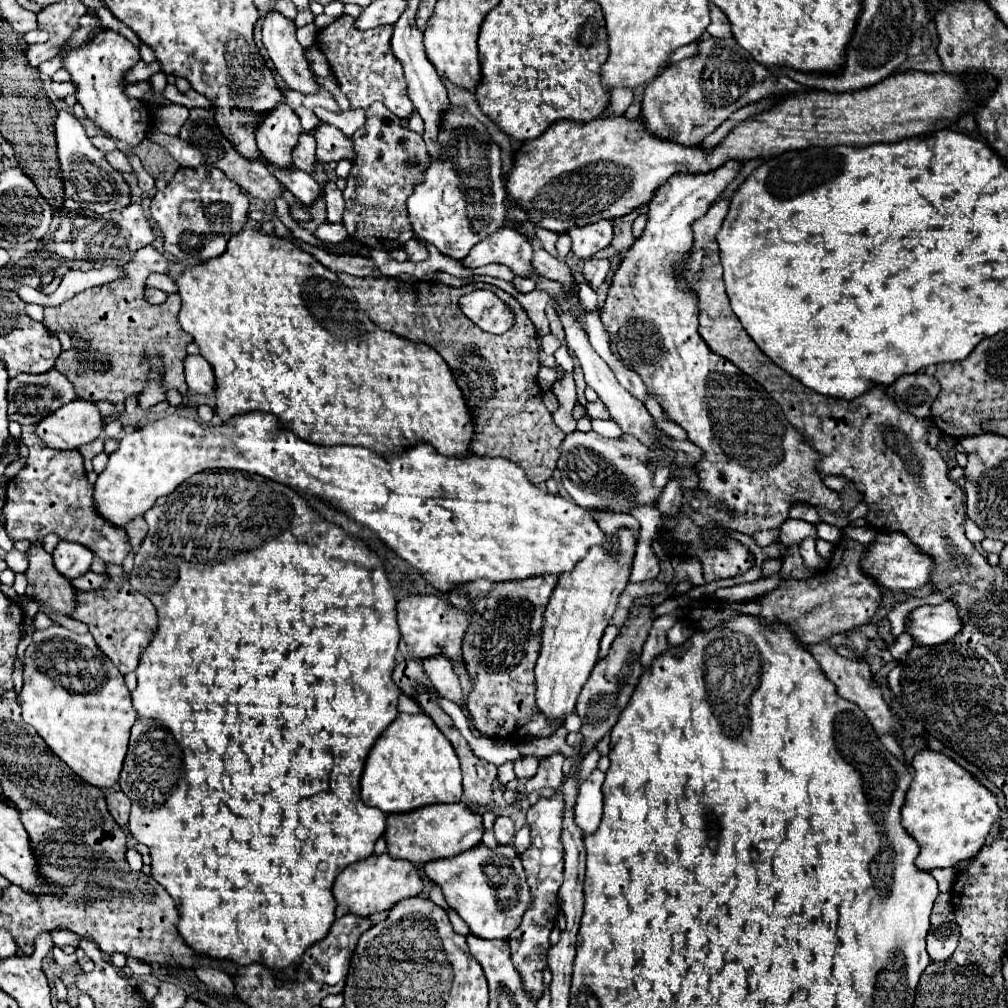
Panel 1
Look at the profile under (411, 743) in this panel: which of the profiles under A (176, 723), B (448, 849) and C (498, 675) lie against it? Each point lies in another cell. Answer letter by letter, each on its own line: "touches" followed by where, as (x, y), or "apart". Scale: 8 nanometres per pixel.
A: touches (363, 768)
B: touches (424, 806)
C: apart

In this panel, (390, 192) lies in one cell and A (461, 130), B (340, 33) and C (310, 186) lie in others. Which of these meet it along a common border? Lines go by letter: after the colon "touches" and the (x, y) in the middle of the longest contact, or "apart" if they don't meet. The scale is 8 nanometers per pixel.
A: touches (410, 195)
B: touches (387, 107)
C: apart

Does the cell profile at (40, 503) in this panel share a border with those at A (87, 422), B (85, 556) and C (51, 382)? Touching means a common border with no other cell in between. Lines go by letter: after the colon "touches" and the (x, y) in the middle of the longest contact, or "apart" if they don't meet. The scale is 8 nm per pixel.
A: touches (61, 449)
B: touches (80, 544)
C: apart

